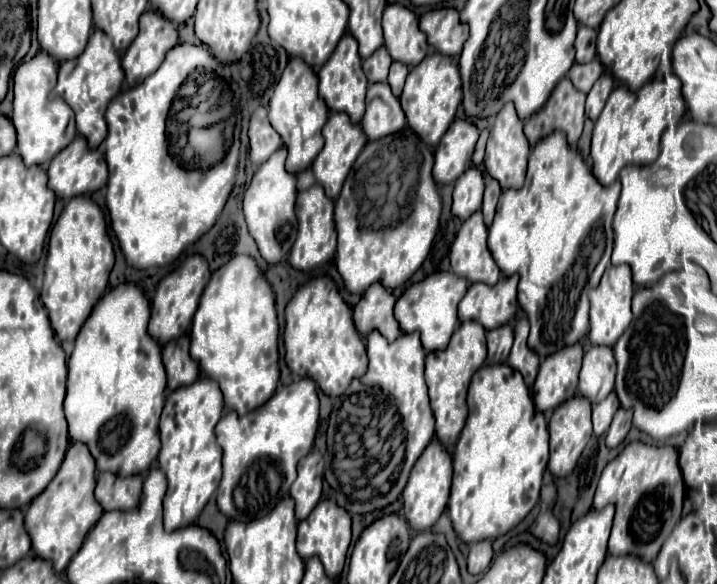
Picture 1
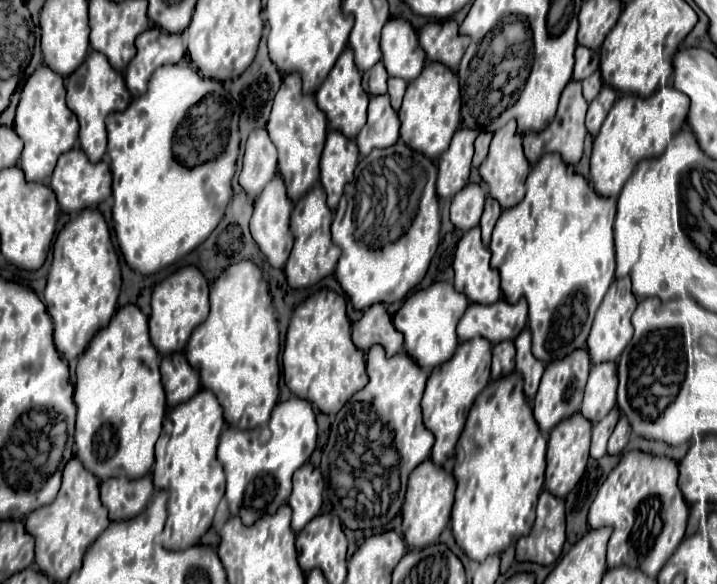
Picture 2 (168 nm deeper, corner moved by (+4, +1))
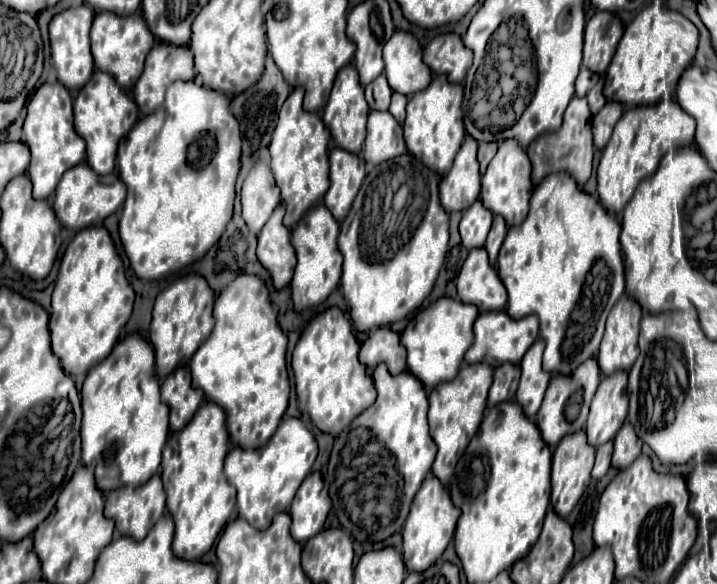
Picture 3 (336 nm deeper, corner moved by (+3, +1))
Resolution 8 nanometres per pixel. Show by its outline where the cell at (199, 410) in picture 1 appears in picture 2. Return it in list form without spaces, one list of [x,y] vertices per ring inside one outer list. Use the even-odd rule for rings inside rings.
[[[201,389],[195,397],[169,409],[165,415],[163,431],[155,445],[153,477],[155,477],[155,487],[169,491],[167,521],[163,529],[163,545],[167,549],[187,549],[189,545],[197,545],[201,535],[211,527],[215,509],[225,493],[225,475],[223,475],[221,463],[217,461],[217,441],[219,441],[219,433],[223,425],[225,425],[223,409],[213,397],[213,393],[209,393],[209,389]]]

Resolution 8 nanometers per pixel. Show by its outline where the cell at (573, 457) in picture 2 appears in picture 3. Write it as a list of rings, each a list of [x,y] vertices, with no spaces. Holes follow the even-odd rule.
[[[578,433],[578,437],[566,437],[562,445],[554,451],[552,457],[552,507],[560,517],[568,517],[570,511],[578,505],[580,497],[584,495],[588,483],[590,483],[590,473],[594,467],[594,447],[588,445],[586,433]]]

